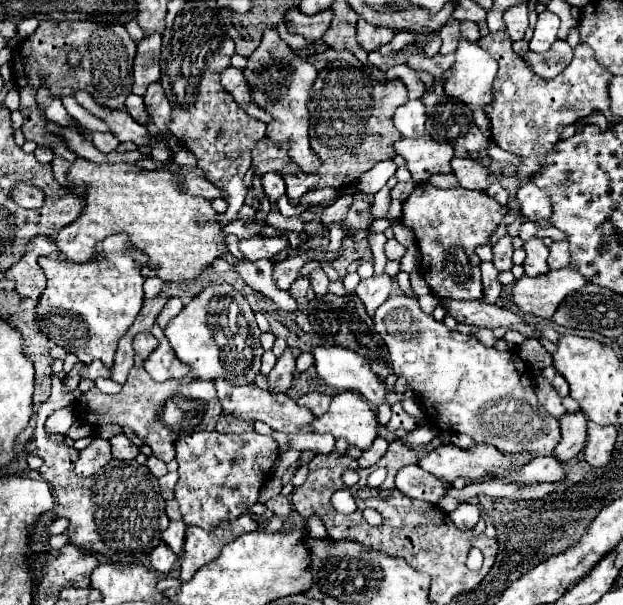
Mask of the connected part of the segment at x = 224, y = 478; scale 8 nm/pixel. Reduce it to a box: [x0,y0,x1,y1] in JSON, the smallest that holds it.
[176,432,278,530]

